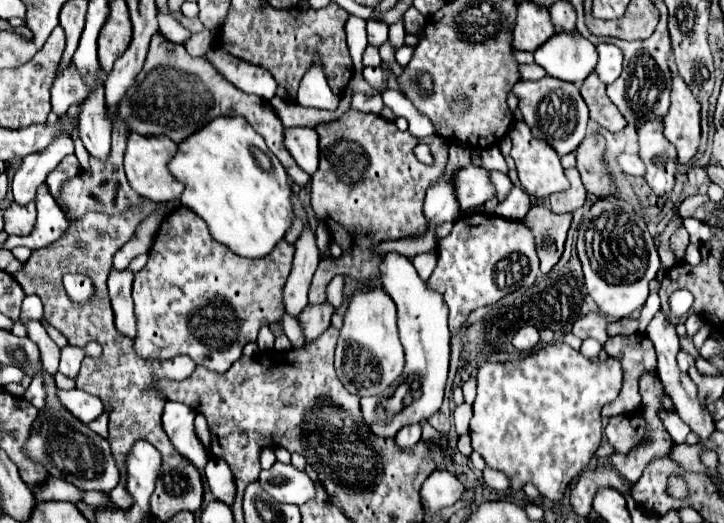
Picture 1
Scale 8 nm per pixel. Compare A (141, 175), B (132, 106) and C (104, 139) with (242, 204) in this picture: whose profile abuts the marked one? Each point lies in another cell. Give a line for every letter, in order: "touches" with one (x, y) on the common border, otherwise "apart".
A: touches (173, 175)
B: touches (253, 128)
C: apart

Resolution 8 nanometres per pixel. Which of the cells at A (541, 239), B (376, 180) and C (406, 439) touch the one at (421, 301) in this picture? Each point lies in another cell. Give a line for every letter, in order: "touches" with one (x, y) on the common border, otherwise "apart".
A: apart
B: touches (378, 267)
C: touches (404, 426)

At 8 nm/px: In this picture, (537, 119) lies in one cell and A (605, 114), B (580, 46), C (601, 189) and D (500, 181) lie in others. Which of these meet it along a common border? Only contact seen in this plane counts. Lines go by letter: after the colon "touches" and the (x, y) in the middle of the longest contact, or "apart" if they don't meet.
A: touches (586, 104)
B: touches (562, 80)
C: touches (582, 140)
D: apart

